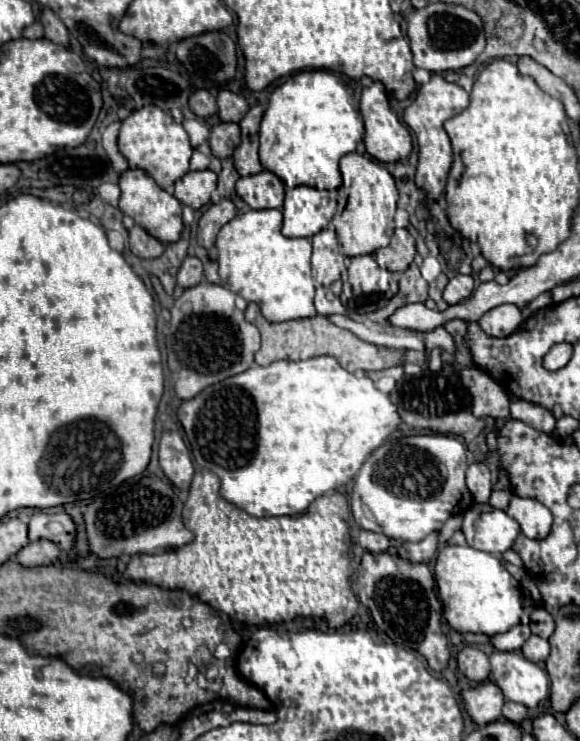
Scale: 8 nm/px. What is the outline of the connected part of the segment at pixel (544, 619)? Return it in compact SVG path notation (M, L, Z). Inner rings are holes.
M536 606L530 614L530 630L540 638L550 638L554 632L554 618L542 606Z

